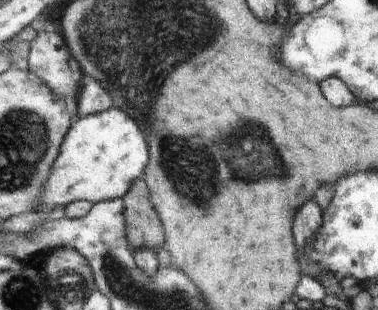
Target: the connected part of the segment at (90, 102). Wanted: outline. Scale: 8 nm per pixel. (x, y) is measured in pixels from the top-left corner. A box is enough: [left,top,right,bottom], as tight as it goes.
[77,75,113,118]

